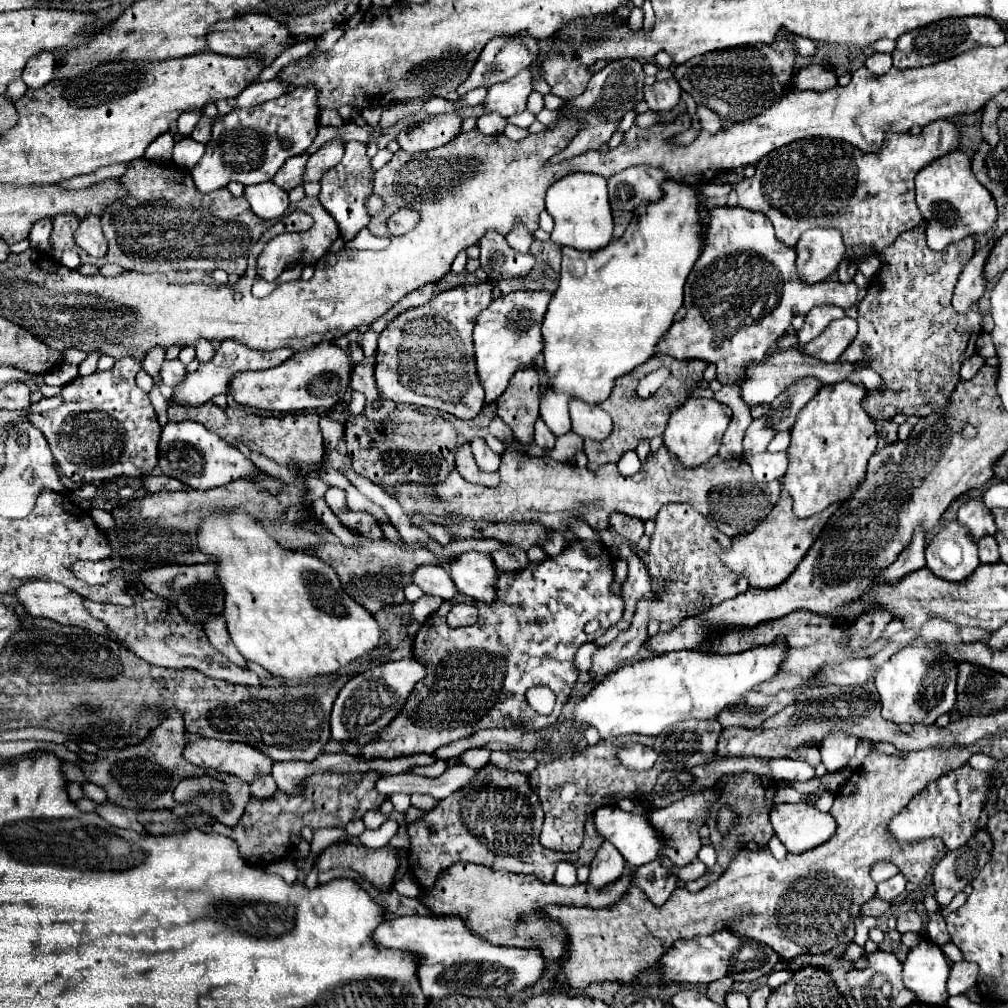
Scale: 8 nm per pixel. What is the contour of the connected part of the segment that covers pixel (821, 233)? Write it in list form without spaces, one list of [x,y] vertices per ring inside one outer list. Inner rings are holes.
[[[809,229],[799,237],[797,273],[805,283],[821,283],[837,269],[845,253],[837,229]]]

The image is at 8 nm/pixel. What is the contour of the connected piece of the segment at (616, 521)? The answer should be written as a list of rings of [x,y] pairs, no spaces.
[[[615,513],[615,515],[609,517],[609,525],[613,527],[615,533],[619,533],[629,543],[637,543],[643,535],[643,521],[635,519],[635,517],[629,517],[629,515]]]

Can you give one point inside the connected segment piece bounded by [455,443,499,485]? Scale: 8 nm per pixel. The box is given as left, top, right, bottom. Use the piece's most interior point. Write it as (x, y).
(464, 463)

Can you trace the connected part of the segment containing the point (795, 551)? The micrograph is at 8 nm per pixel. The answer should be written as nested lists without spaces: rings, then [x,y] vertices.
[[[781,499],[773,507],[773,511],[769,513],[769,517],[757,529],[753,529],[751,533],[733,537],[733,545],[729,549],[717,553],[717,557],[733,573],[745,575],[745,579],[749,581],[749,585],[761,587],[761,589],[773,589],[773,587],[781,585],[793,573],[793,569],[799,565],[799,561],[805,557],[805,553],[813,545],[815,537],[819,535],[821,527],[825,525],[827,517],[833,511],[837,511],[837,507],[839,507],[839,503],[827,507],[823,513],[819,513],[815,517],[797,519],[791,513],[791,501],[789,499]]]

